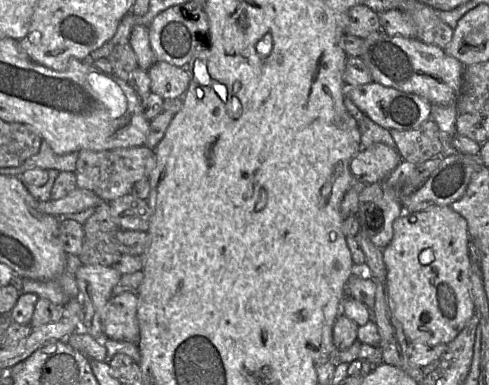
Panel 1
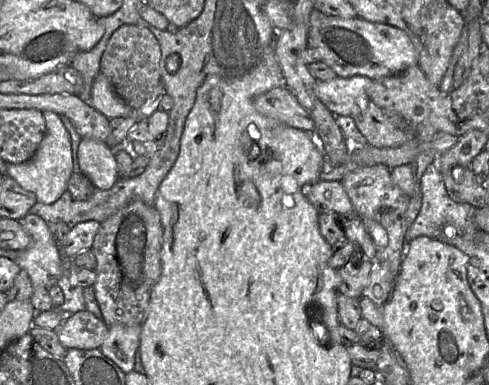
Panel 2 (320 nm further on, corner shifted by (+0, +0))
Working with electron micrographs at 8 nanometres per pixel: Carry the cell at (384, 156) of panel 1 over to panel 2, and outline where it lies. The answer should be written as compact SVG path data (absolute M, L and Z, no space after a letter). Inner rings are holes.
M317 181L308 186L305 195L319 211L336 212L339 215L352 211L351 201L340 181Z

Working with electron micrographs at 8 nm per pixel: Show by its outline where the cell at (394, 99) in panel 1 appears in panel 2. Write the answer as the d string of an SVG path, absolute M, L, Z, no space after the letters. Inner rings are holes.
M363 76L336 77L329 81L317 81L315 93L320 101L338 116L356 117L370 101L367 89L372 79Z

